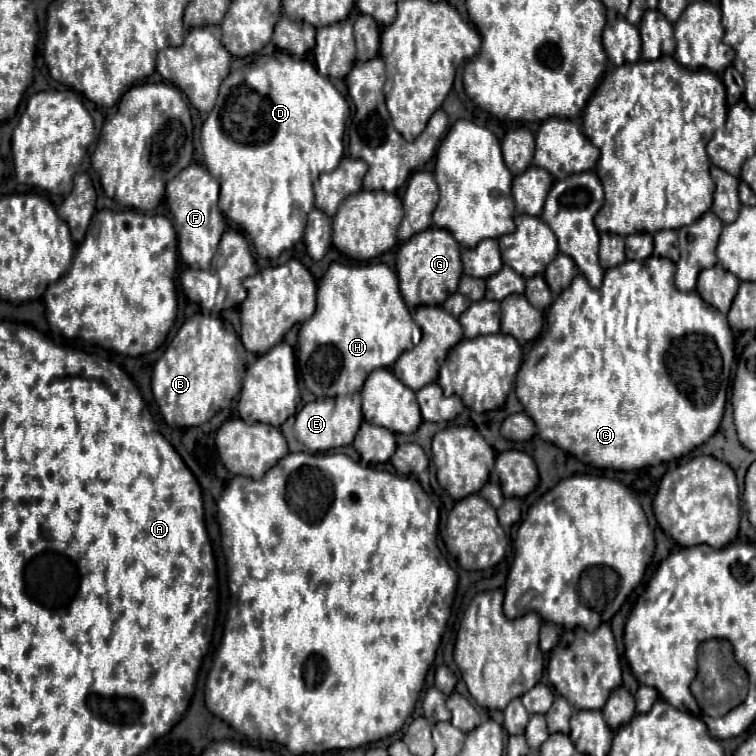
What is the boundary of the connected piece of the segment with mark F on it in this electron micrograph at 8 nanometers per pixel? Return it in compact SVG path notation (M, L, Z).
M192 163L182 169L166 185L166 203L174 217L174 229L178 233L180 260L194 269L210 269L212 255L220 243L226 228L225 219L218 208L220 185L206 171L204 165Z

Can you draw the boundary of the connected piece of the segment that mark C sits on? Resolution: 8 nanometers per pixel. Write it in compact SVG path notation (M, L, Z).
M648 257L644 261L624 261L604 273L604 281L600 289L592 289L586 277L578 275L572 279L572 285L560 293L549 308L546 325L542 336L534 346L518 371L515 391L524 411L534 419L538 435L544 441L554 443L576 459L590 463L600 469L616 469L616 471L634 471L648 465L660 465L682 455L688 455L694 447L702 445L708 437L712 437L720 425L726 405L726 391L730 383L730 369L734 363L734 337L726 315L712 305L704 303L696 291L680 293L674 287L674 263L664 257Z

